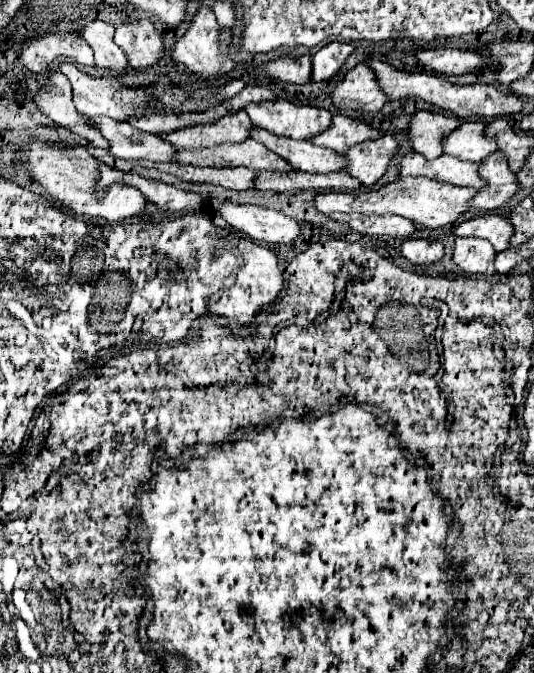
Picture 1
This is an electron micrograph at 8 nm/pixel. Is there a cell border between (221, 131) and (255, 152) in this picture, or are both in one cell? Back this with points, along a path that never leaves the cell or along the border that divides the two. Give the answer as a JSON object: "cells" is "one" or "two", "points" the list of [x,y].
{"cells":"two","points":[[179,149],[201,150],[202,148],[222,145],[223,143],[242,143],[251,138]]}

